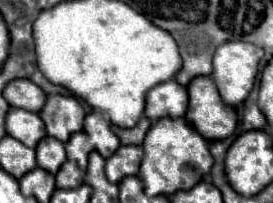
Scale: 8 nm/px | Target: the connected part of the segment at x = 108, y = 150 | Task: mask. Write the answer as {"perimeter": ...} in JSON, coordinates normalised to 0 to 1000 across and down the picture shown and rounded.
{"perimeter":[[[337,552],[337,562],[315,571],[315,591],[308,591],[308,650],[330,670],[344,729],[366,749],[374,778],[410,768],[432,739],[432,719],[440,719],[440,690],[403,640],[403,611],[366,562],[352,562],[352,552]]]}

